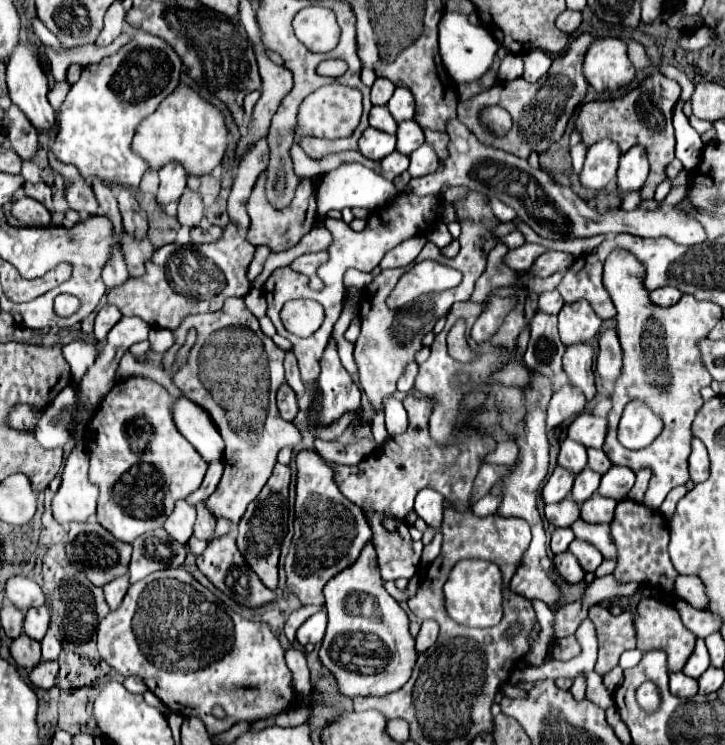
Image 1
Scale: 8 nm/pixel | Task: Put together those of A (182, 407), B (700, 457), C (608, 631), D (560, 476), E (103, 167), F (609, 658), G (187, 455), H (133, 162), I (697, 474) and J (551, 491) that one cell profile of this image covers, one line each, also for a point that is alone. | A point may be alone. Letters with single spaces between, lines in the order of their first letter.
A
B I
C F
D J
E H
G

